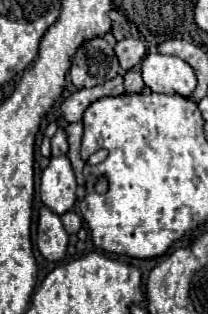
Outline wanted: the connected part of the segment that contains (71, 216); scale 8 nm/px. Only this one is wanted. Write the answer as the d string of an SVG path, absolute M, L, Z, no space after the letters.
M74 210L62 214L60 220L62 220L62 224L64 224L64 228L66 228L68 234L76 234L80 230L80 226L82 226L82 220L80 220L80 216Z

